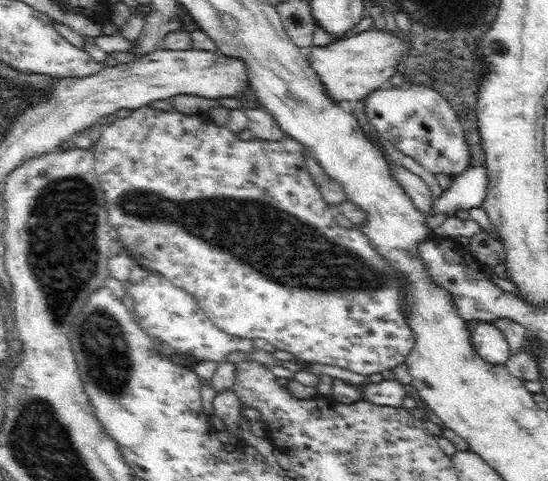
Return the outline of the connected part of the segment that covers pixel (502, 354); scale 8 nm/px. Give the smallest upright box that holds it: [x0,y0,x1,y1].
[469,322,514,364]

